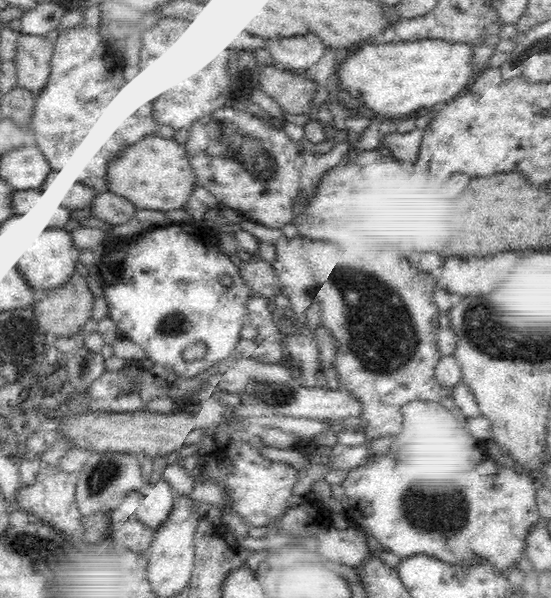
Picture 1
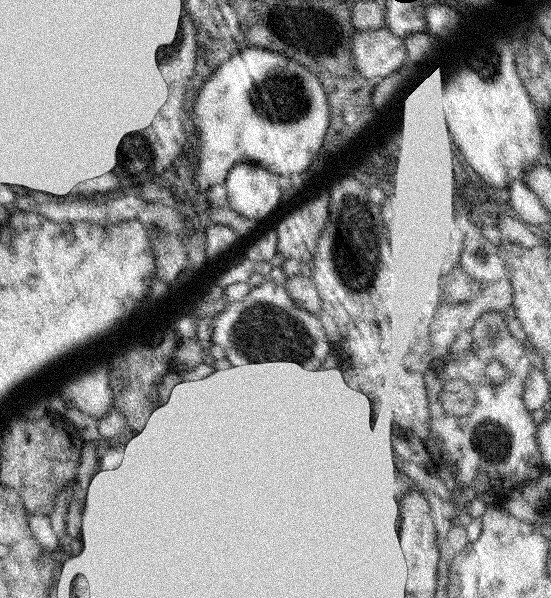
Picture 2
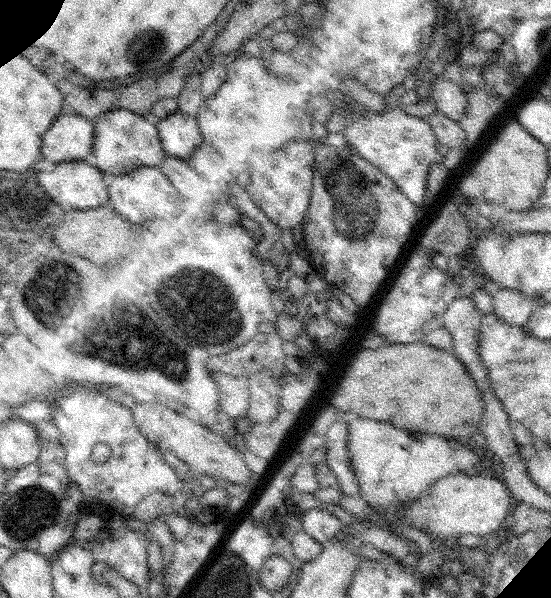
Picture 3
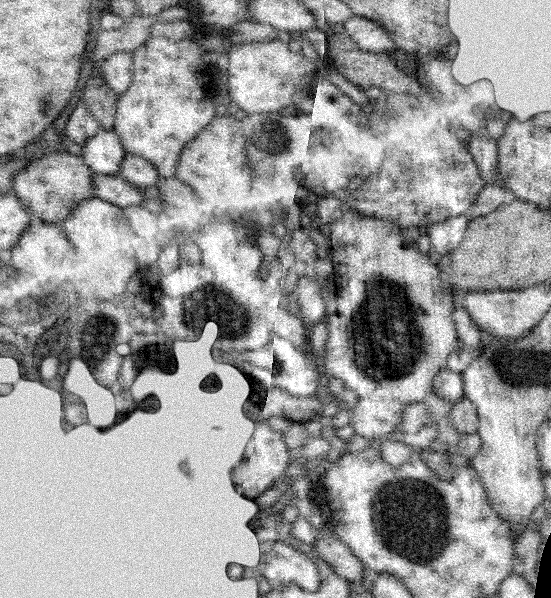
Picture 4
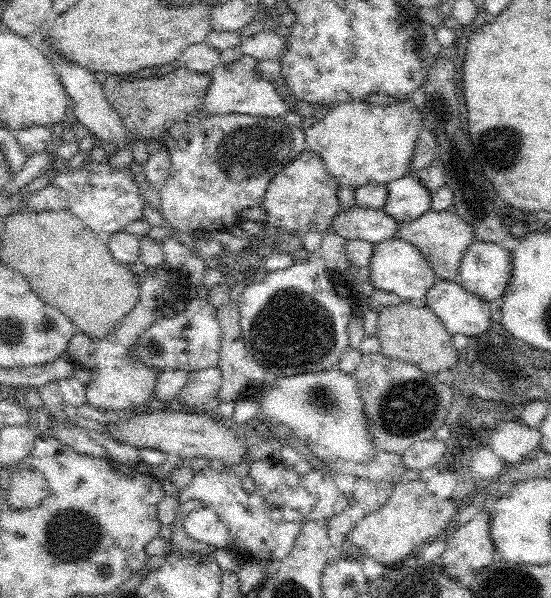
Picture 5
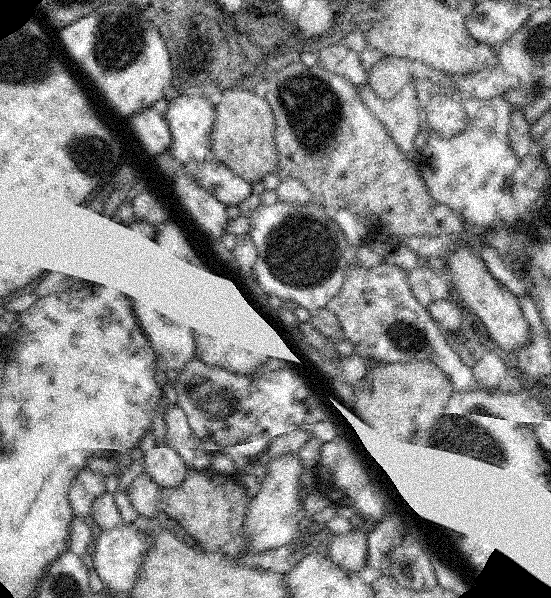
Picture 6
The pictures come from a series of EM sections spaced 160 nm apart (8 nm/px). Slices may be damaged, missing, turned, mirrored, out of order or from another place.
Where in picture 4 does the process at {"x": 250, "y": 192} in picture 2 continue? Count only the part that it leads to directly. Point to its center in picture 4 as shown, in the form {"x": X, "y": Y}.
{"x": 10, "y": 218}

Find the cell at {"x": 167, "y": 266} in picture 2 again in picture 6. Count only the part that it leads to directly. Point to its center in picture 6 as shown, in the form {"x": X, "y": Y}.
{"x": 148, "y": 205}

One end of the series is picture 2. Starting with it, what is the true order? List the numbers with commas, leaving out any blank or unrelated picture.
2, 6, 5, 3, 4, 1

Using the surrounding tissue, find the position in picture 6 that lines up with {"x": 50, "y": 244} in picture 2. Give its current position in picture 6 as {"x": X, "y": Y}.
{"x": 51, "y": 323}

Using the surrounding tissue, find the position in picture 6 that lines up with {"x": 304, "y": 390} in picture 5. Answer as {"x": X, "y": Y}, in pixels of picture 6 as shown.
{"x": 341, "y": 196}

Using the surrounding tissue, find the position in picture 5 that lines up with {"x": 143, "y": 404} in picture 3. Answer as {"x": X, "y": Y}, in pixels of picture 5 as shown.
{"x": 278, "y": 447}

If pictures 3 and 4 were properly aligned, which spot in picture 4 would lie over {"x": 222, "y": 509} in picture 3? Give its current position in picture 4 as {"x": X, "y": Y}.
{"x": 345, "y": 444}

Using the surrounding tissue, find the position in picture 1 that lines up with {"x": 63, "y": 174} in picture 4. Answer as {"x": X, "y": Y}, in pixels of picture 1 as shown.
{"x": 3, "y": 198}

